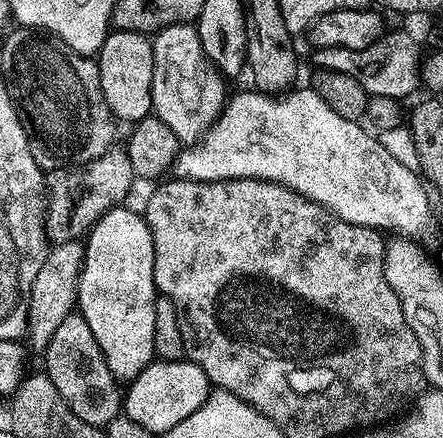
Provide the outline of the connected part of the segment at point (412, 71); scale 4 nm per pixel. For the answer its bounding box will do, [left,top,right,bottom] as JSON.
[312,32,422,99]

